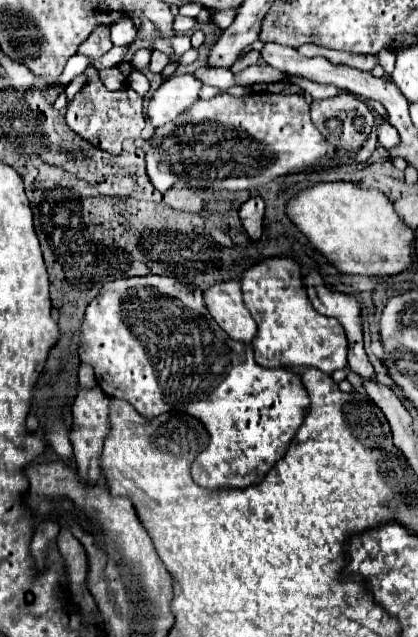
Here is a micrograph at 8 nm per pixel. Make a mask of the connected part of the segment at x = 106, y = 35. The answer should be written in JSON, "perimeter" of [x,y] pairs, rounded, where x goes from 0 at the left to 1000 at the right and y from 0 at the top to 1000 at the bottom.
{"perimeter":[[[234,39],[234,42],[220,49],[220,55],[206,61],[206,68],[191,71],[191,86],[211,89],[211,93],[234,93],[234,89],[244,89],[263,74],[268,74],[263,42],[258,42],[258,39]]]}

